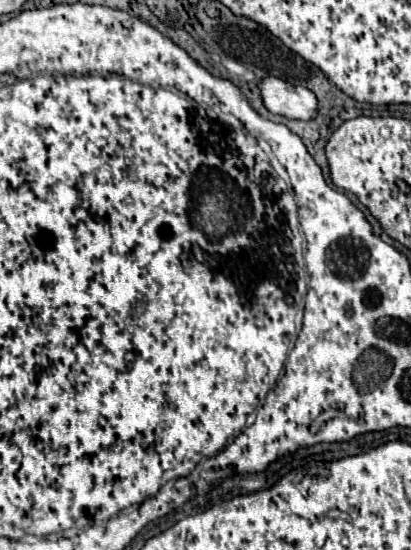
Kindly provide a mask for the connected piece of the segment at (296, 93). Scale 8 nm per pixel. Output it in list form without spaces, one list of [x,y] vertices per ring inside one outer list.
[[[266,77],[266,81],[260,81],[258,89],[262,103],[270,113],[302,121],[308,121],[316,115],[316,95],[306,87],[290,85],[278,77]]]

